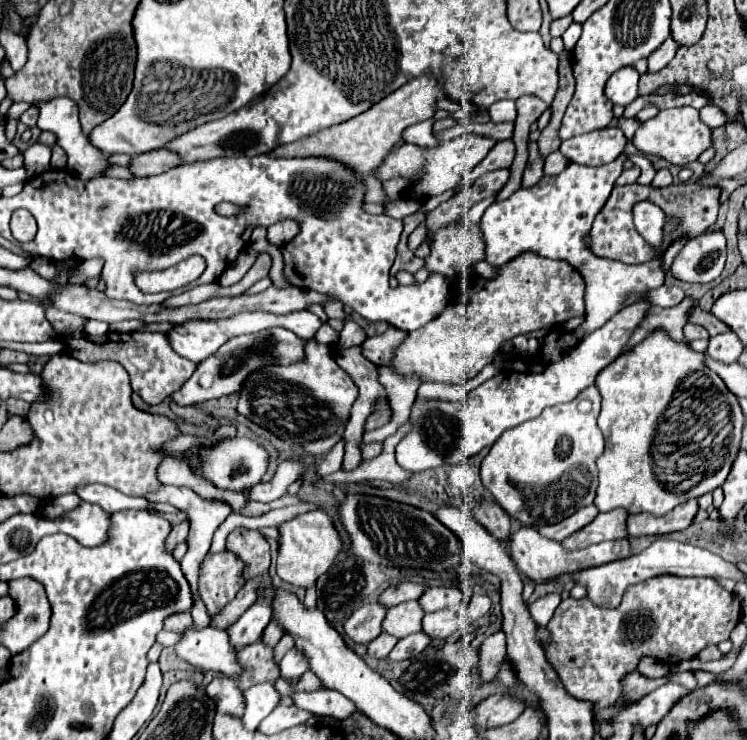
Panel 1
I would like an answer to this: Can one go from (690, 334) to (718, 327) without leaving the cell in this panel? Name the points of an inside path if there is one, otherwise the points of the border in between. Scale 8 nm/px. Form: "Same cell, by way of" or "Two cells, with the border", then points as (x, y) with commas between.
Two cells, with the border (688, 322), (701, 325), (701, 327), (704, 327), (709, 332), (710, 337)

